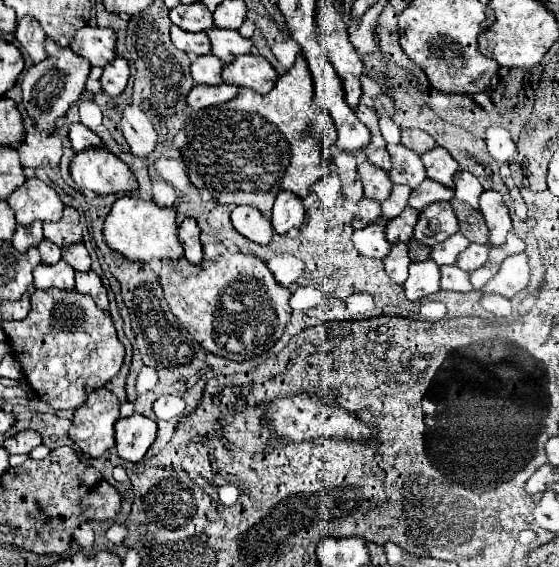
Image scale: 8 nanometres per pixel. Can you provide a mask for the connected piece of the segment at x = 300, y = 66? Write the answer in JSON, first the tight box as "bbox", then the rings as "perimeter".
{"bbox":[181,53,337,215],"perimeter":[[[301,53],[297,55],[293,67],[277,79],[275,87],[269,93],[259,95],[251,89],[241,89],[235,99],[223,105],[191,113],[191,123],[187,123],[185,133],[187,145],[181,151],[189,169],[191,183],[199,189],[215,191],[215,199],[219,203],[253,205],[263,211],[263,215],[271,215],[273,201],[283,189],[293,191],[301,199],[305,199],[311,191],[311,185],[329,175],[329,167],[325,167],[323,157],[337,141],[333,117],[321,105],[317,105],[311,71]]]}

